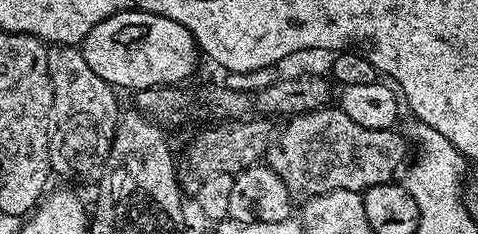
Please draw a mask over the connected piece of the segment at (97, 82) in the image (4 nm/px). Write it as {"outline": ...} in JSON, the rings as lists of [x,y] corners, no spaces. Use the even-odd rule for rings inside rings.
{"outline":[[[59,43],[47,50],[47,73],[51,73],[53,100],[49,114],[49,165],[54,176],[62,175],[65,179],[78,179],[81,183],[100,180],[109,161],[109,150],[117,132],[118,92],[91,65],[87,65],[87,57],[80,46]]]}

